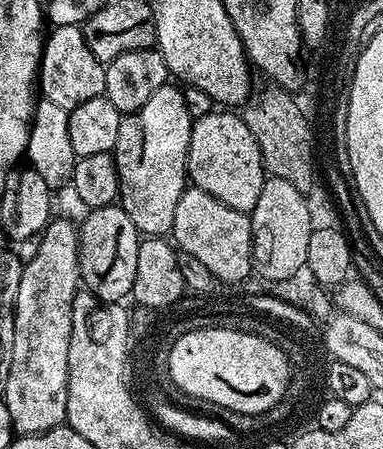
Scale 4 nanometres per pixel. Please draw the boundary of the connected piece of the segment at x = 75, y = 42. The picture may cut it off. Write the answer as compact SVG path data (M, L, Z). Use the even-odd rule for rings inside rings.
M60 24L46 33L37 77L37 88L42 99L61 106L67 113L71 112L84 102L89 102L89 98L104 95L106 73L104 61L98 60L93 50L89 50L89 42L85 42L80 25Z

